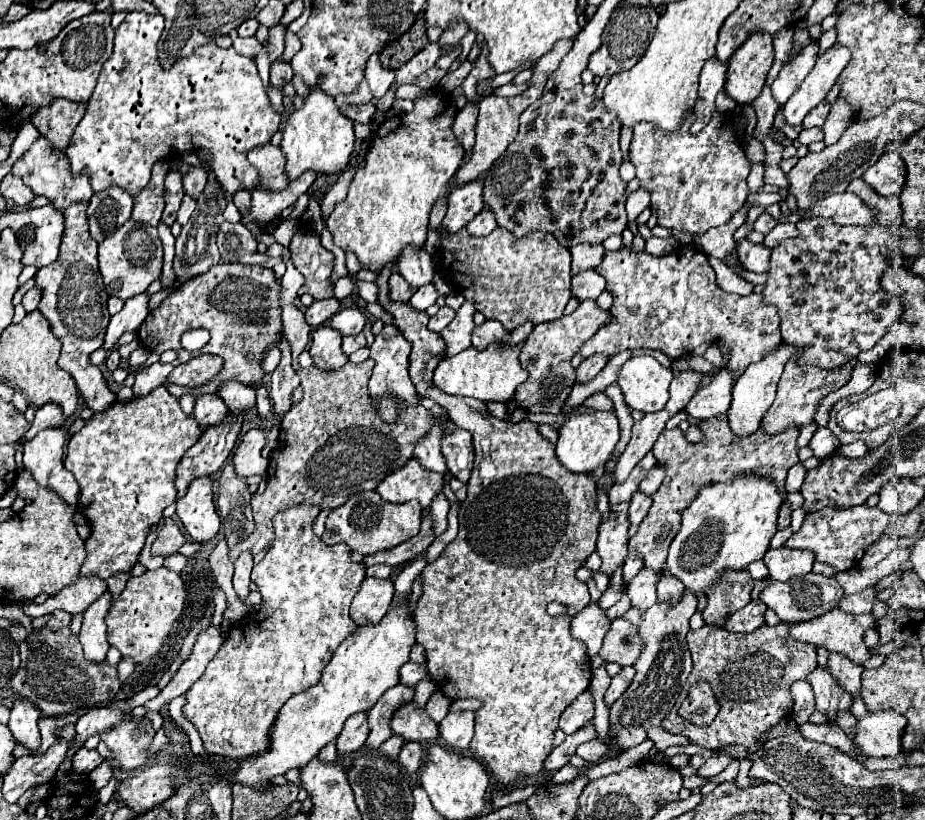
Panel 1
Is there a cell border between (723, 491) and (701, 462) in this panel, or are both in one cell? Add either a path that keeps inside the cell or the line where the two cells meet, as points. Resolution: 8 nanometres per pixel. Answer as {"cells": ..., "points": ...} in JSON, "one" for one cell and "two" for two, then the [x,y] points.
{"cells":"two","points":[[681,526],[682,512],[696,499],[698,490],[702,486],[716,482],[727,482],[740,474],[756,473],[772,477],[778,490]]}

